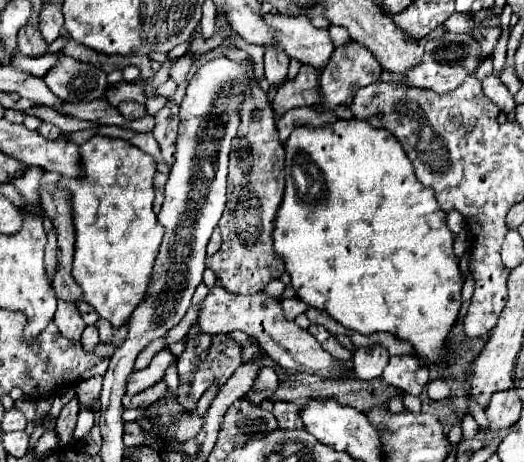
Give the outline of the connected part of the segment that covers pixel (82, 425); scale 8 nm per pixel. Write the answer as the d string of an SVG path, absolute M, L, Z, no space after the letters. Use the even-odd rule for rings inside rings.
M80 408L76 427L74 429L74 438L82 439L93 428L95 423L94 414L89 408Z

